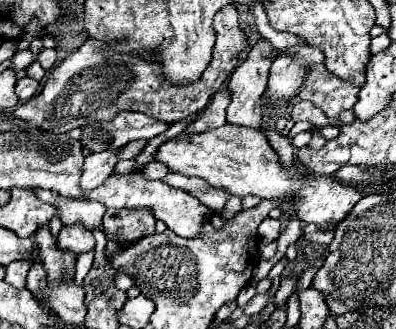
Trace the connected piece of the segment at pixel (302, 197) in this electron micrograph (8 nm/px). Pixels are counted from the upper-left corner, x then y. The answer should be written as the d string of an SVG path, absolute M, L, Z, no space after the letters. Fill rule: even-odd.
M225 123L223 127L207 129L203 133L195 133L195 135L189 135L183 131L175 139L169 139L157 147L155 161L161 161L169 167L169 171L175 171L163 177L167 185L189 191L193 197L197 197L203 205L207 205L215 213L221 213L225 209L231 195L237 195L237 197L257 195L261 199L267 199L267 197L281 199L283 195L289 195L297 199L295 211L299 219L303 219L305 223L315 223L325 229L329 221L337 225L347 215L347 211L351 211L351 207L363 197L363 193L357 187L339 183L333 177L309 179L305 177L305 171L299 167L291 169L289 173L283 171L277 163L279 157L269 147L261 131L231 125L231 123ZM195 177L201 177L201 179L195 179Z

